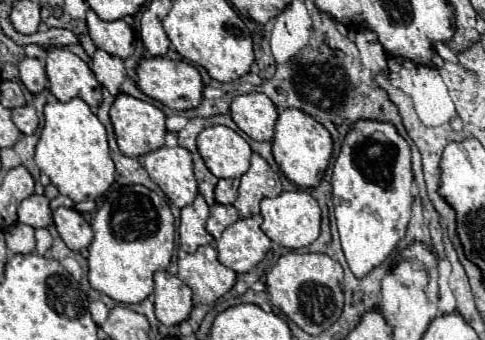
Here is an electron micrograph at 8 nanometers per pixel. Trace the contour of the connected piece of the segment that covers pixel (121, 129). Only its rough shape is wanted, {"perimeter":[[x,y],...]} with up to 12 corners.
{"perimeter":[[119,93],[111,107],[127,157],[163,147],[165,113]]}

